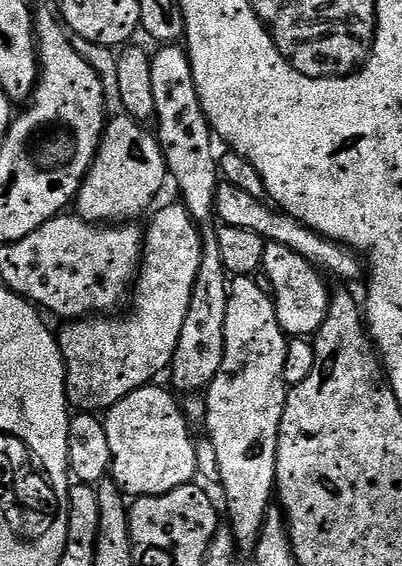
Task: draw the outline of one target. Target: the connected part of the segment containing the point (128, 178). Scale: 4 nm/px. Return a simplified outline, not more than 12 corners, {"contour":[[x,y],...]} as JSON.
{"contour":[[106,124],[77,214],[130,221],[168,183],[153,130]]}

